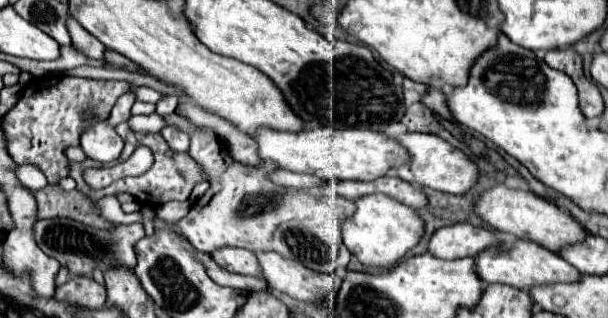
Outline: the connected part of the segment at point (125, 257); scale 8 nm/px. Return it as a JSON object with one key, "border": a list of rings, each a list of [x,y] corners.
{"border":[[[51,218],[51,220],[39,220],[35,224],[35,240],[39,244],[39,248],[55,258],[63,268],[69,270],[71,276],[91,276],[95,268],[99,268],[101,272],[107,272],[109,268],[135,268],[135,242],[139,238],[143,238],[143,226],[141,224],[117,224],[111,230],[99,230],[99,228],[91,228],[85,226],[81,222],[69,220],[69,218]]]}

